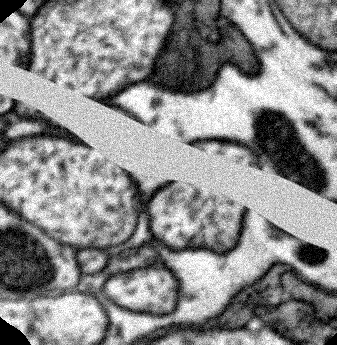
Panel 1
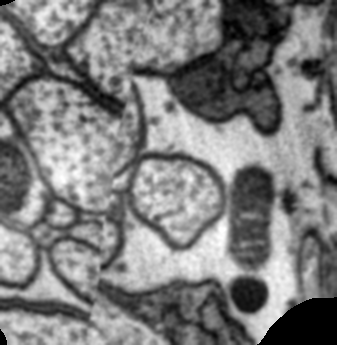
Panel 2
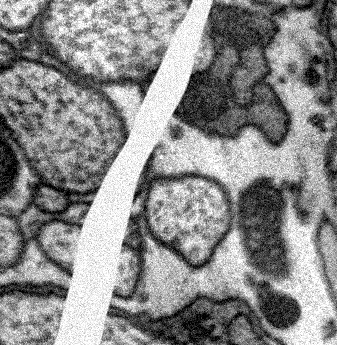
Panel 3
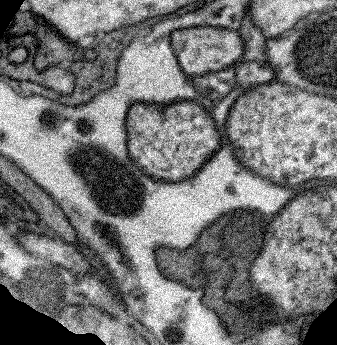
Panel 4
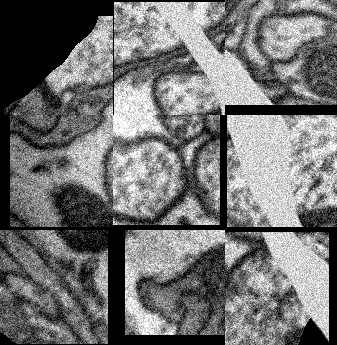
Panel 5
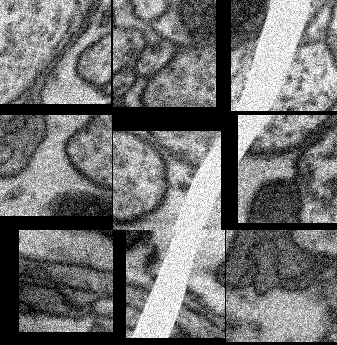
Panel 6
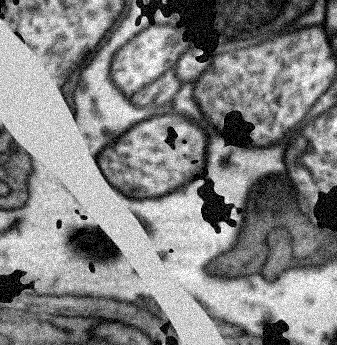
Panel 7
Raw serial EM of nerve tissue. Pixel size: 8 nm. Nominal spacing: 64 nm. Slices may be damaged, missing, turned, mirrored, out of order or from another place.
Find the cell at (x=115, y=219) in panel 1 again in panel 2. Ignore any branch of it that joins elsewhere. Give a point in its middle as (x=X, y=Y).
(x=86, y=152)

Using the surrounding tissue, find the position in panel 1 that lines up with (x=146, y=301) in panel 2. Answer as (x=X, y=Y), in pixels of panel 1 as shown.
(x=230, y=311)

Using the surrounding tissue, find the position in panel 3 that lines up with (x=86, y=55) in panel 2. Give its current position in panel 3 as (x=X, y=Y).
(x=54, y=37)

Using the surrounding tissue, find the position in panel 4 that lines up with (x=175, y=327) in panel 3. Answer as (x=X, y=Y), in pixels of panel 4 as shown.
(x=110, y=42)

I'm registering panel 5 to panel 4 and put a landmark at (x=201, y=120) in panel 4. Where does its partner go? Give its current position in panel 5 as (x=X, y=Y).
(x=168, y=159)

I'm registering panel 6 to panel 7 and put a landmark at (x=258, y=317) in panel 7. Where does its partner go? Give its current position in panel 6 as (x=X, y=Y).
(x=251, y=331)

